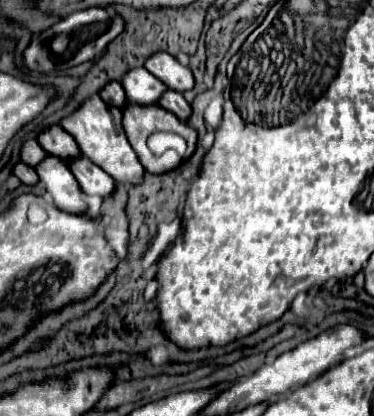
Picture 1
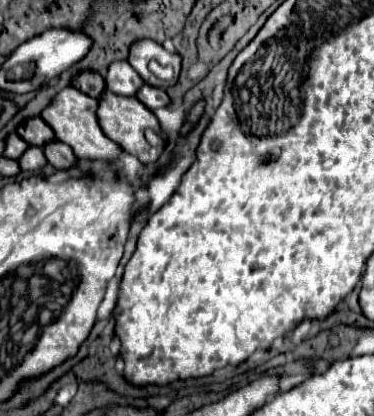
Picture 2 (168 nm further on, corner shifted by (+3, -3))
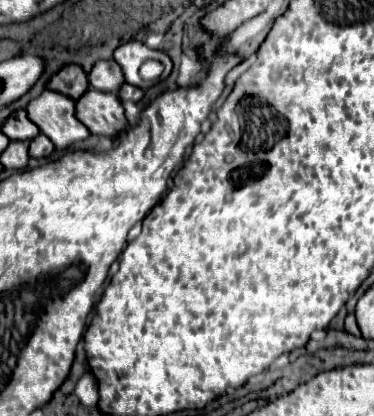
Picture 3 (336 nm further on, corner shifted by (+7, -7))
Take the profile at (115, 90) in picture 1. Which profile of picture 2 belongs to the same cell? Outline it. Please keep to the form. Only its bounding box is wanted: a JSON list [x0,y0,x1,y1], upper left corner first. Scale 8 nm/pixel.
[72,72,106,98]

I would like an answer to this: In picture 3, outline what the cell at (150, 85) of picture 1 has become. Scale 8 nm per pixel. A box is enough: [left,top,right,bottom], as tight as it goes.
[88,60,124,94]

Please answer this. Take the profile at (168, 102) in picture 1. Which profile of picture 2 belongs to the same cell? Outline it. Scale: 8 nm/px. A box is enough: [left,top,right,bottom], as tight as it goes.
[136,84,170,110]

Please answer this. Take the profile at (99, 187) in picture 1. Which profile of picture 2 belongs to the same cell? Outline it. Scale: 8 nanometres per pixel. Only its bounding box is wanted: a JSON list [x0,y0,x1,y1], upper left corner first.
[44,140,78,170]

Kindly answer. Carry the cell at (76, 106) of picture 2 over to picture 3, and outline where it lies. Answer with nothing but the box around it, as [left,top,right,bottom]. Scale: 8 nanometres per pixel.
[26,90,90,150]

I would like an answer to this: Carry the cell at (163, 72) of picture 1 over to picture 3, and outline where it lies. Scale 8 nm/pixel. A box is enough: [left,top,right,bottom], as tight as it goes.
[114,40,172,90]

